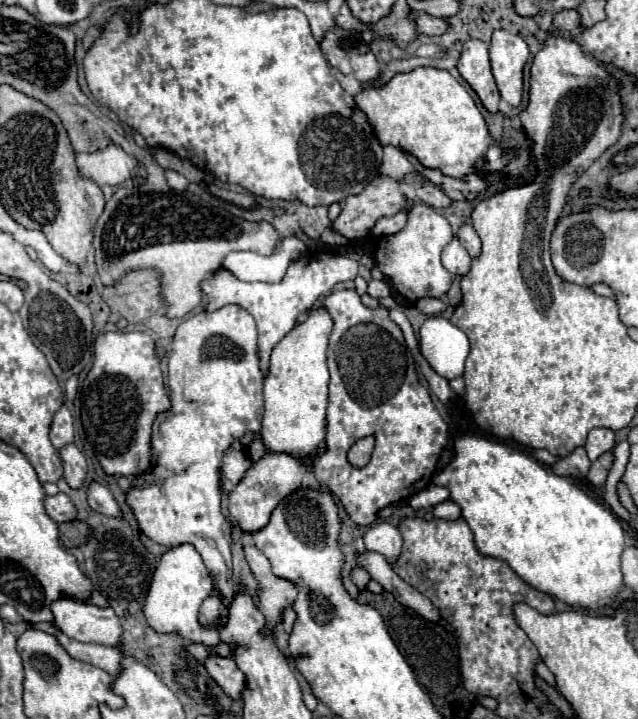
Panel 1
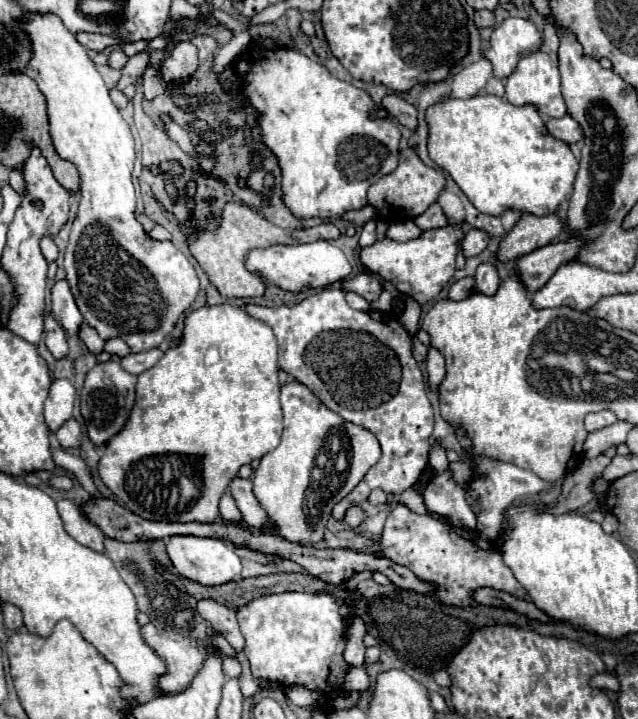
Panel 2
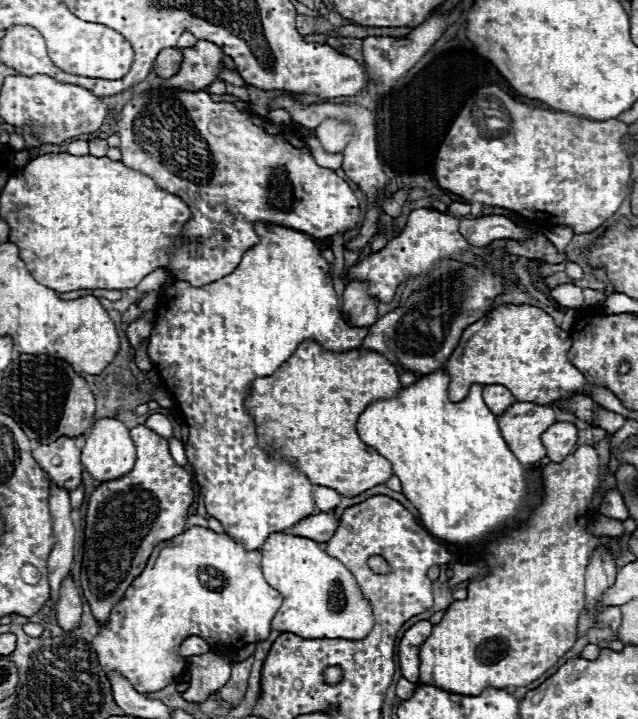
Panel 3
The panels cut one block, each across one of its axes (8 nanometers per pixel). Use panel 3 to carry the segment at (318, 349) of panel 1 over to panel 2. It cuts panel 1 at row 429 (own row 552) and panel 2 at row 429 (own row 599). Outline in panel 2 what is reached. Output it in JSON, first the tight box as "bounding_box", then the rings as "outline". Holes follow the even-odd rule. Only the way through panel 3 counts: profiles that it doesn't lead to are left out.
{"bounding_box":[254,380,380,544],"outline":[[[298,380],[286,382],[282,386],[282,412],[284,412],[284,432],[280,444],[260,458],[260,466],[254,472],[254,494],[260,504],[268,510],[268,518],[272,522],[272,532],[300,544],[320,542],[324,536],[326,522],[336,502],[340,502],[352,488],[364,478],[364,474],[378,462],[380,444],[372,432],[352,422],[342,420],[336,412],[326,408],[318,396]]]}

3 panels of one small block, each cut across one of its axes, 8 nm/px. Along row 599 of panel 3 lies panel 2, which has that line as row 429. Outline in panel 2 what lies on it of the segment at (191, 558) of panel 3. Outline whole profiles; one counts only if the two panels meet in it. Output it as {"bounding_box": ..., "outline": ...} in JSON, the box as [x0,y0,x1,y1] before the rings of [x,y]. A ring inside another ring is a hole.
{"bounding_box":[98,304,282,524],"outline":[[[220,304],[220,306],[204,306],[198,310],[192,310],[184,318],[184,330],[182,330],[182,340],[178,346],[170,348],[164,352],[160,362],[146,372],[138,376],[136,382],[136,404],[132,408],[132,416],[128,424],[106,444],[104,456],[100,458],[98,464],[98,474],[102,482],[124,502],[124,506],[138,516],[146,520],[164,520],[164,522],[202,522],[202,524],[212,524],[220,518],[218,502],[220,496],[226,492],[230,482],[238,476],[240,466],[250,464],[254,458],[262,458],[266,452],[276,448],[280,442],[280,432],[282,432],[282,406],[280,406],[280,382],[278,382],[278,344],[274,338],[274,332],[268,324],[262,320],[252,318],[244,308],[230,306],[230,304]]]}

